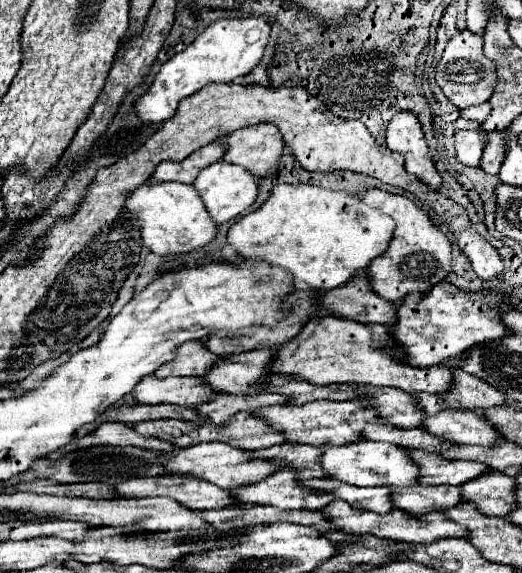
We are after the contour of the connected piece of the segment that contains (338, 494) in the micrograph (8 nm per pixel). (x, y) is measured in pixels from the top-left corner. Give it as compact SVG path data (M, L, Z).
M313 478L313 480L303 480L303 484L329 492L335 498L345 500L349 506L357 510L389 514L389 510L395 508L393 502L389 502L389 494L393 494L393 488L387 488L387 486L385 488L357 488L335 478Z

